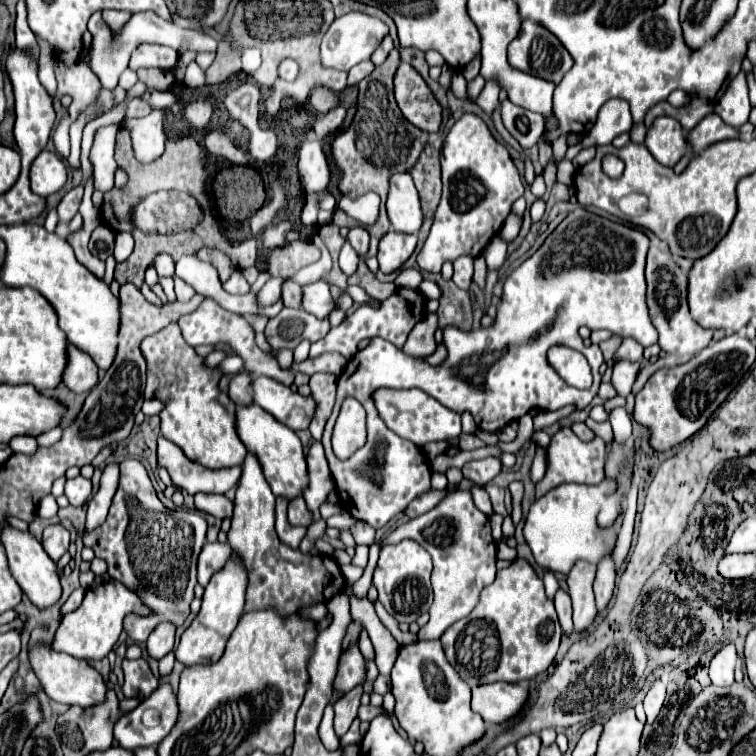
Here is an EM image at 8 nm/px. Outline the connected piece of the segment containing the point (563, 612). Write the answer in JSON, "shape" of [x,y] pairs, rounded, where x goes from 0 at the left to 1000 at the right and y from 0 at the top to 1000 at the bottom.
{"shape":[[[738,780],[738,783],[735,783],[735,791],[733,791],[733,799],[735,799],[735,810],[738,810],[741,828],[743,828],[746,839],[754,841],[754,839],[759,836],[759,831],[757,831],[757,802],[754,802],[754,788],[751,788],[746,780]]]}

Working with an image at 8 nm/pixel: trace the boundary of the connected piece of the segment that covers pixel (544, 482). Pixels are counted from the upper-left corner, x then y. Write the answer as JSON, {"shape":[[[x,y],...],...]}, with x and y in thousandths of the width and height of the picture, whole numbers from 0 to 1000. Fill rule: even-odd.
{"shape":[[[741,566],[725,587],[722,595],[722,627],[708,642],[708,659],[713,660],[728,651],[730,646],[746,640],[746,638],[767,638],[767,640],[794,640],[796,638],[796,614],[799,614],[802,587],[796,579],[786,577],[786,582],[772,585],[767,582],[754,566]]]}

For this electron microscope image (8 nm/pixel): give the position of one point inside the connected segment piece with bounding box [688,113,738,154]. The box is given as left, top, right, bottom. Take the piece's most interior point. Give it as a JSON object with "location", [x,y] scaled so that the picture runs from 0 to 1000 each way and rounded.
{"location":[940,169]}

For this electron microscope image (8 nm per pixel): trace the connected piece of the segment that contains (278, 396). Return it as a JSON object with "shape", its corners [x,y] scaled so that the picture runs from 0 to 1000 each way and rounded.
{"shape":[[[354,497],[336,500],[333,516],[336,532],[384,569],[394,571],[410,566],[418,545],[418,532],[413,521],[399,524],[394,516],[386,516],[384,511],[376,511],[373,505],[365,505]]]}

